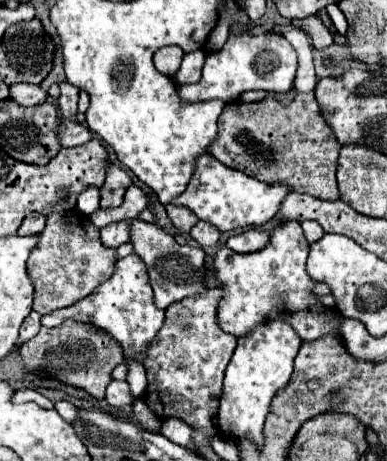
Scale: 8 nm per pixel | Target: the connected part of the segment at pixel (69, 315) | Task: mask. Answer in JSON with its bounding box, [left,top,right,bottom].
[42,255,164,361]

